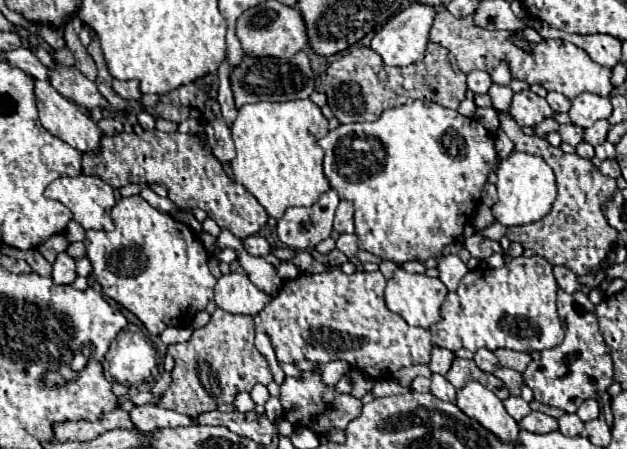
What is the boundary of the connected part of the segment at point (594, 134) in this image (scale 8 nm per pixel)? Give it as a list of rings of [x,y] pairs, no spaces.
[[[606,119],[596,121],[596,125],[592,125],[590,129],[584,129],[584,141],[590,143],[592,147],[596,147],[596,145],[600,145],[600,143],[606,141],[608,131],[610,131],[610,123]]]

